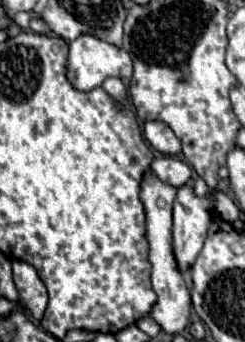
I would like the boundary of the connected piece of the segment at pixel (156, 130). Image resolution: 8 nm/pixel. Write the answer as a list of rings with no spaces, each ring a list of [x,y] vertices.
[[[149,121],[149,123],[145,123],[143,135],[151,143],[151,147],[157,149],[159,153],[165,153],[165,155],[179,155],[181,153],[181,141],[161,121]]]

